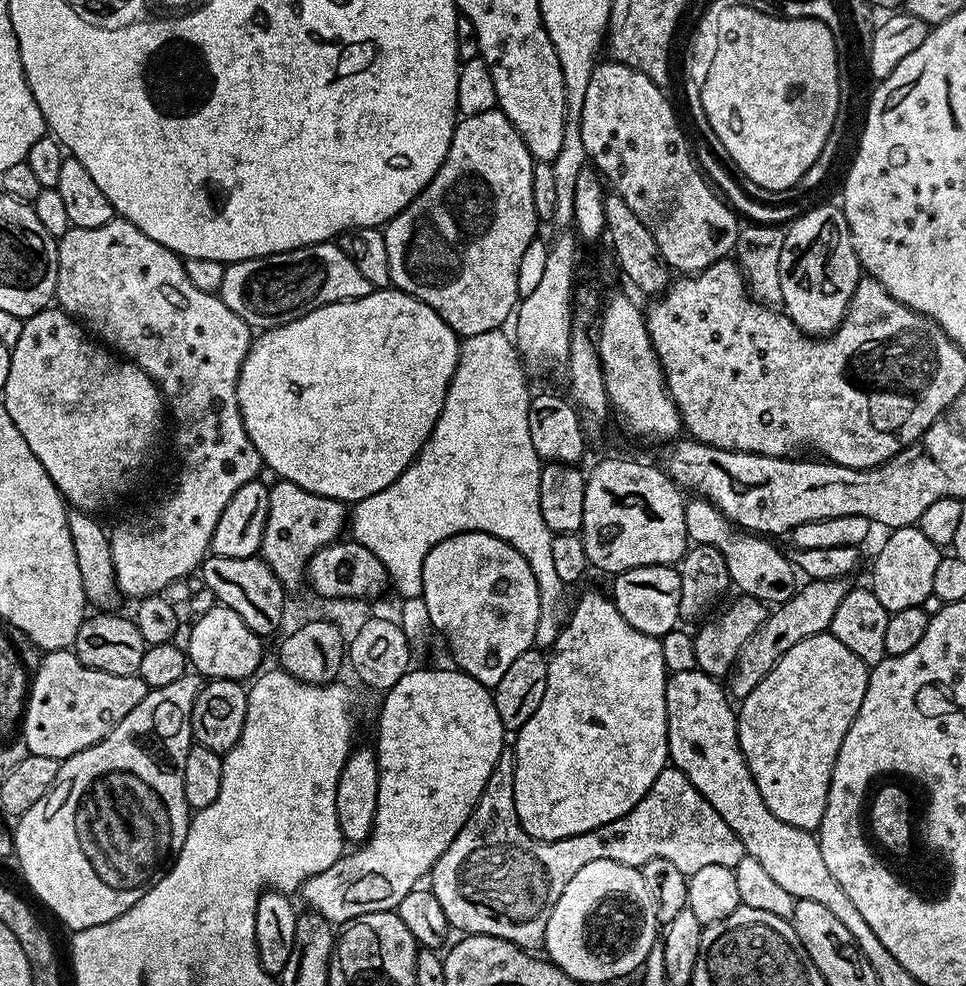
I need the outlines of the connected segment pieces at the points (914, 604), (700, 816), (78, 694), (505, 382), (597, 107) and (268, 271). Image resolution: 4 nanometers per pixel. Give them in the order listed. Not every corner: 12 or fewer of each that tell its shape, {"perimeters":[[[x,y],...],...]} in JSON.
{"perimeters":[[[918,526],[887,533],[872,593],[887,612],[932,595],[941,549]],[[498,758],[430,873],[449,925],[525,950],[589,862],[746,854],[675,766],[622,818],[535,840]],[[48,652],[22,717],[29,753],[63,762],[146,698],[137,674]],[[504,330],[463,337],[438,422],[350,536],[400,598],[426,554],[485,532],[566,586],[542,518],[528,380]],[[590,74],[588,160],[669,269],[735,249],[737,213],[646,74]],[[339,243],[225,267],[253,330],[374,291]]]}

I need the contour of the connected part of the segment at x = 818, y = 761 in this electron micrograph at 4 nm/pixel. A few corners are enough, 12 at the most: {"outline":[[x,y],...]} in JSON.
{"outline":[[823,632],[739,705],[766,806],[811,833],[868,689]]}

